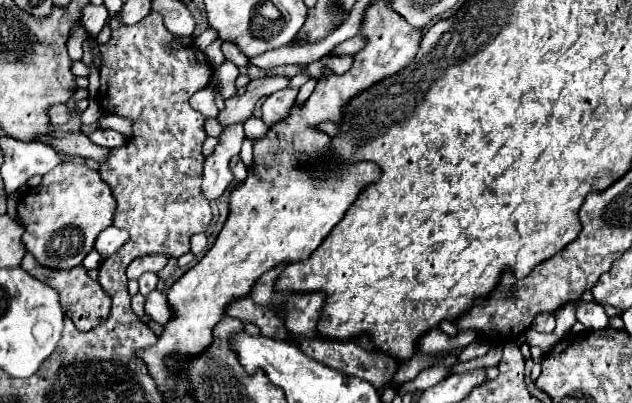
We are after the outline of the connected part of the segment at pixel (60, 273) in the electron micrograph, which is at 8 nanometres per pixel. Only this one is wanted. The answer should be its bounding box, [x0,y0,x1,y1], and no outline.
[21,254,111,332]

